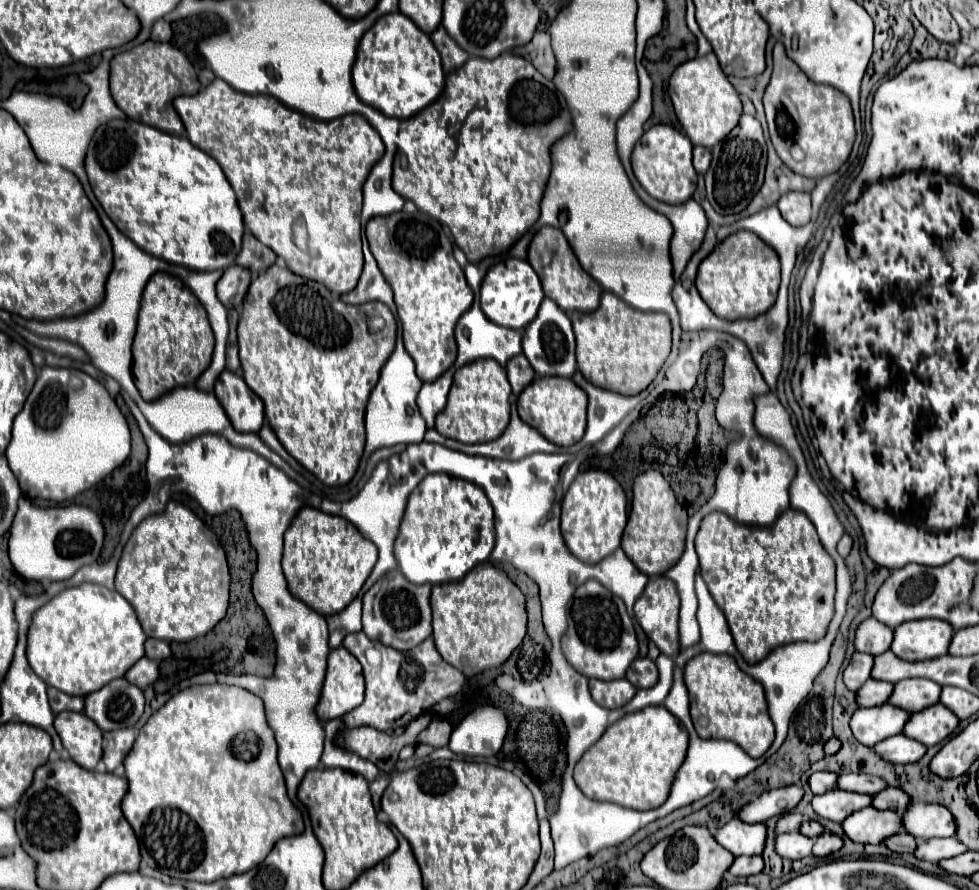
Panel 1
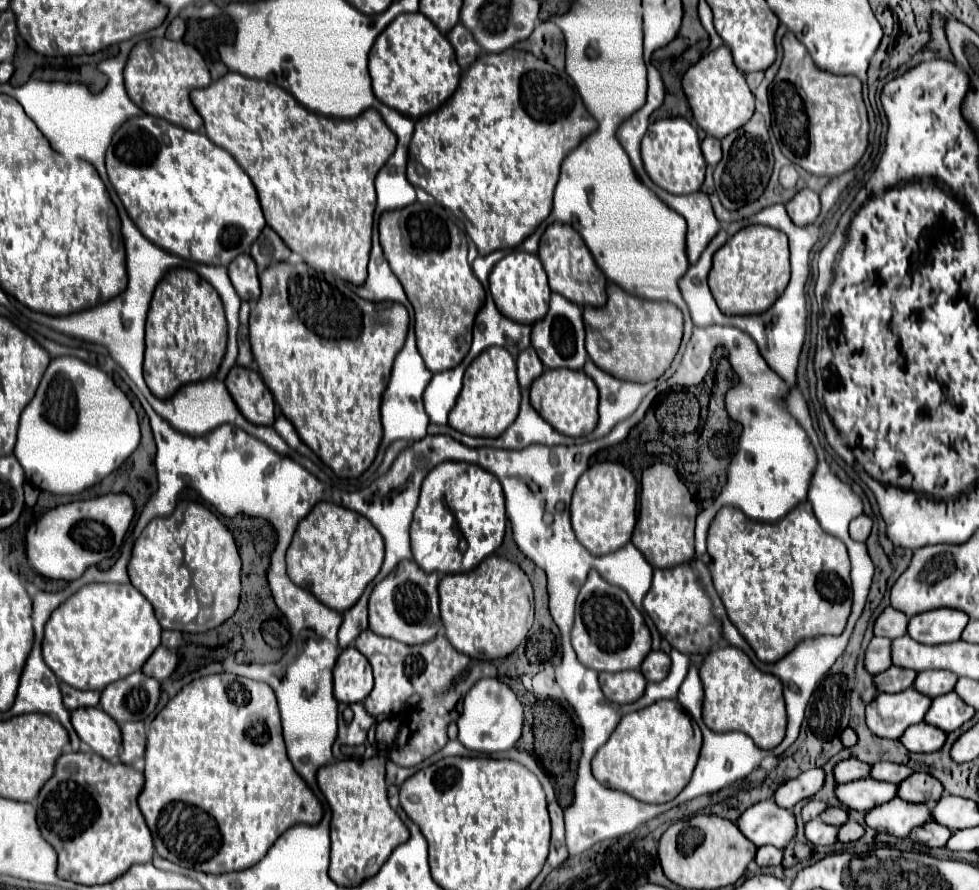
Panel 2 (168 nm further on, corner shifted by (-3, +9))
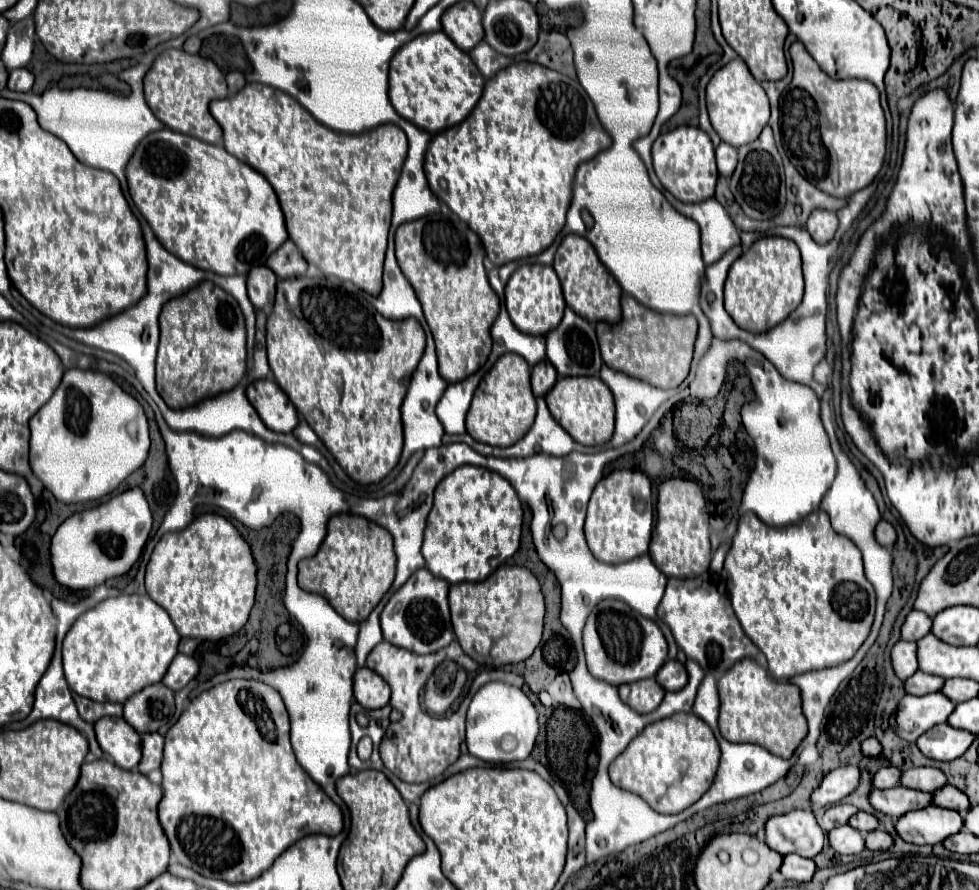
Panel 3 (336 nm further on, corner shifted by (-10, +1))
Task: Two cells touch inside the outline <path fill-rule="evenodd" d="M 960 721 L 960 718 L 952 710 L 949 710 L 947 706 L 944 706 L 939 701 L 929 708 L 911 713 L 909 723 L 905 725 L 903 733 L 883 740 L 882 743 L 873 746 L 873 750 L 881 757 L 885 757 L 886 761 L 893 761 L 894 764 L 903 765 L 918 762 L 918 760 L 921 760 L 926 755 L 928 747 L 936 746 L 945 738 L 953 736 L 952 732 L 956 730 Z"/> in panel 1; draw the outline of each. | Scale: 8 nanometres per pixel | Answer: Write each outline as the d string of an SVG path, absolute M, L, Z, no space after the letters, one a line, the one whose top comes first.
M939 701L929 708L911 713L903 734L927 747L932 747L953 736L952 732L956 730L960 721L952 710Z
M900 733L876 744L873 746L873 750L881 757L885 757L886 761L903 765L921 760L926 755L928 747Z

